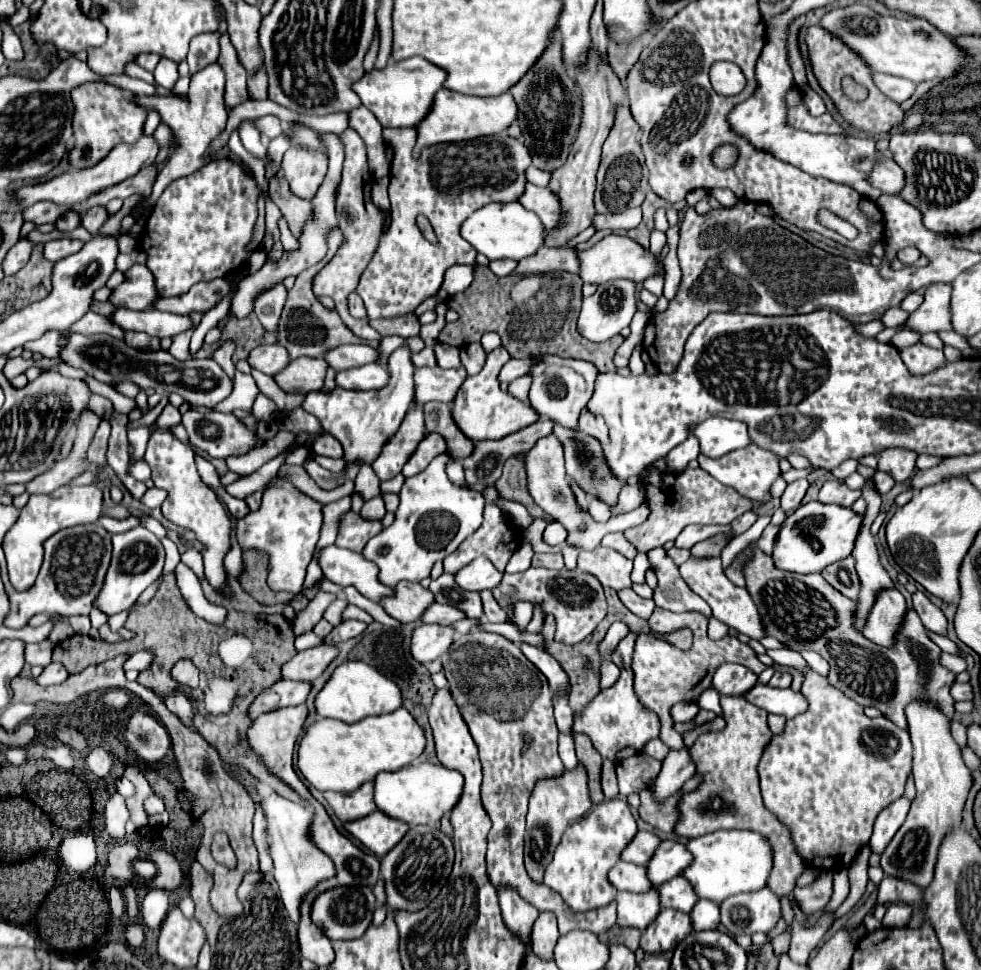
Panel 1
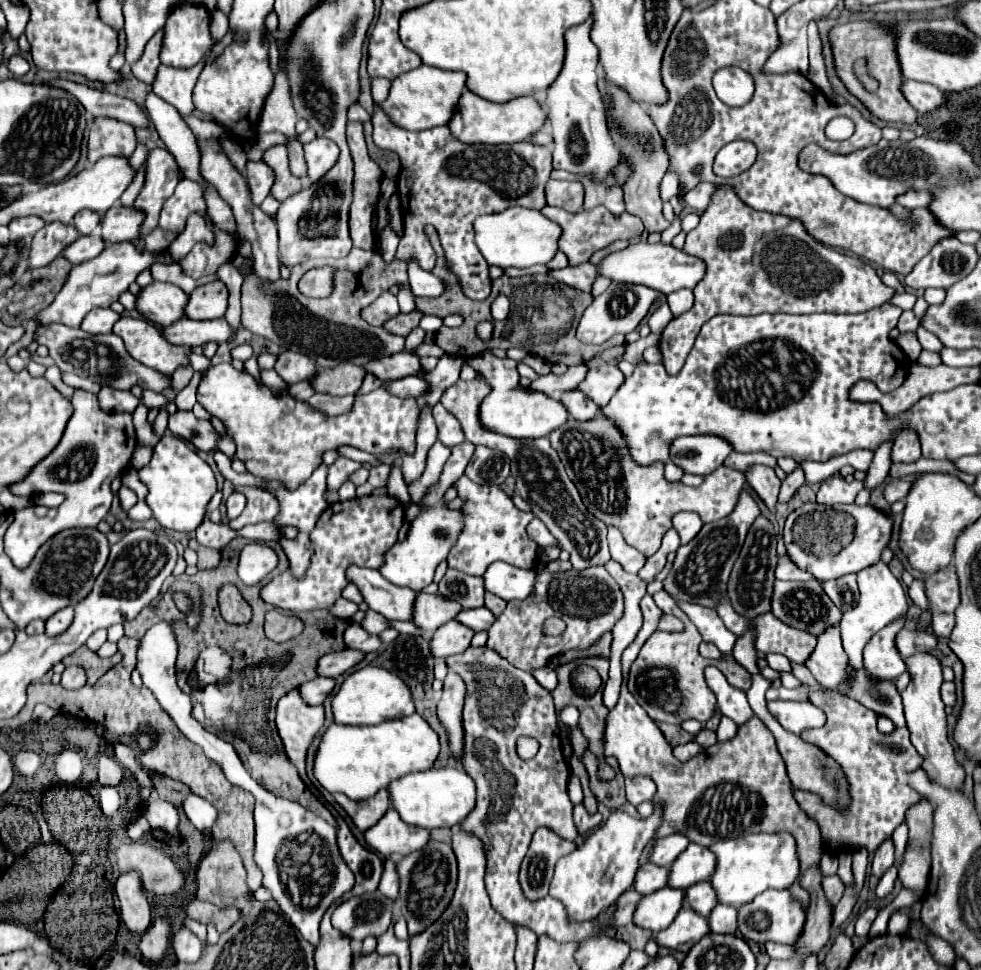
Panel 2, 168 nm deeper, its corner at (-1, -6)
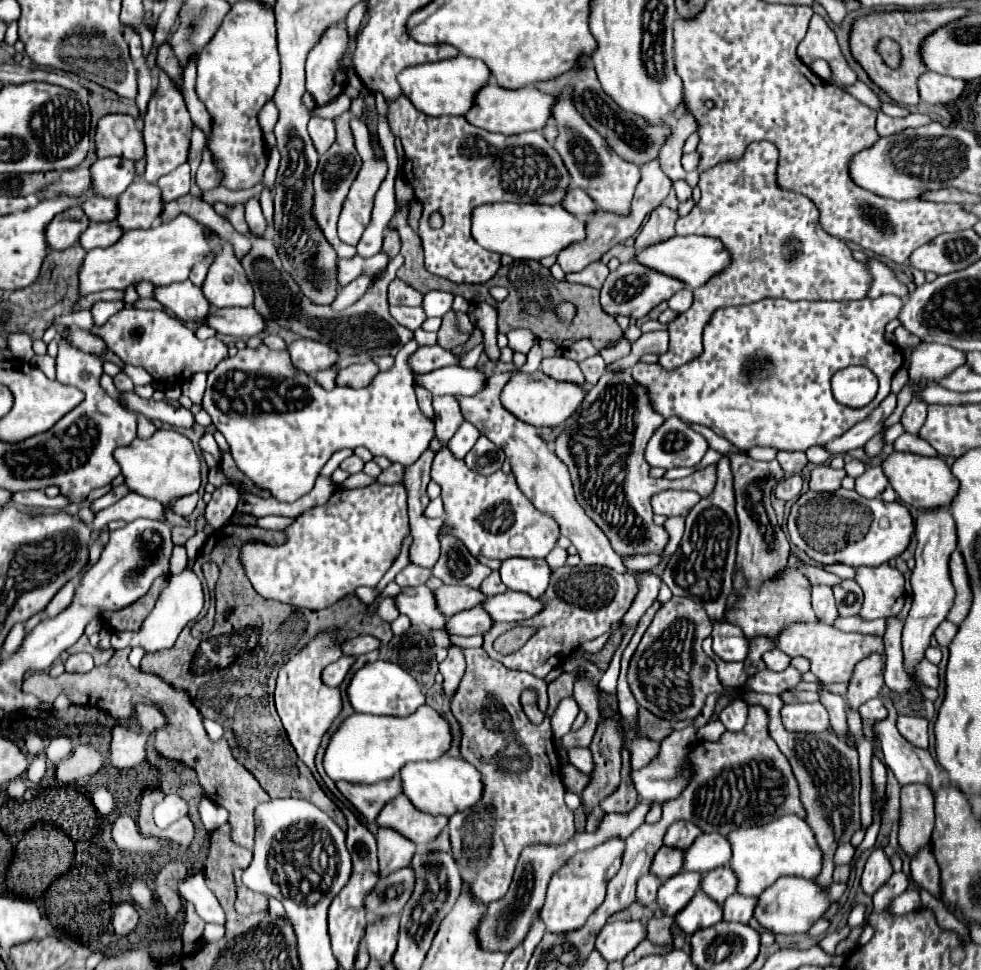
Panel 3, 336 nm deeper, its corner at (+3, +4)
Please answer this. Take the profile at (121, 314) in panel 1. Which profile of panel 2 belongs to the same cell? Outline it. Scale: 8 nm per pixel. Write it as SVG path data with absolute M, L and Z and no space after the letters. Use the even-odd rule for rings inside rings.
M178 320L168 328L162 328L164 336L178 346L202 346L206 342L226 342L232 334L234 328L224 320L208 320L208 322L198 322L198 320Z

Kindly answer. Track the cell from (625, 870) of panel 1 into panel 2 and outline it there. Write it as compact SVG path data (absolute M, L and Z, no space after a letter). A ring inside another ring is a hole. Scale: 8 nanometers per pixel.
M656 864L642 866L636 874L634 886L642 894L650 894L668 886L668 866L656 866Z

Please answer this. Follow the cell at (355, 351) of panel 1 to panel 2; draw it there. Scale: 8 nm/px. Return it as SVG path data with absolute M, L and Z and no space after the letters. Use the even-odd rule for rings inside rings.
M398 352L398 354L386 356L386 358L372 360L370 364L364 366L364 370L376 374L382 382L390 382L390 380L396 380L396 378L404 378L408 374L420 376L422 364L420 364L420 358L416 354Z

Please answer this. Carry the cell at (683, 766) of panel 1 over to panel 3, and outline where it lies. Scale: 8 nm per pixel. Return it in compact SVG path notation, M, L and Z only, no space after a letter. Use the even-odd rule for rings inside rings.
M610 838L604 844L596 846L594 850L574 854L560 870L554 872L554 876L548 884L546 902L544 902L544 908L540 914L548 932L556 932L556 934L572 932L584 924L584 920L604 902L606 884L620 870L622 854L624 854L624 840Z

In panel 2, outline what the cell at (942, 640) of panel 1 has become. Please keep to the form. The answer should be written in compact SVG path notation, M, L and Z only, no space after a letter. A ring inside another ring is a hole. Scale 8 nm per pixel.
M902 628L898 634L896 634L896 648L898 652L902 654L902 658L914 654L916 650L926 650L926 652L932 652L937 647L937 639L934 635L926 632L910 632L906 628Z

